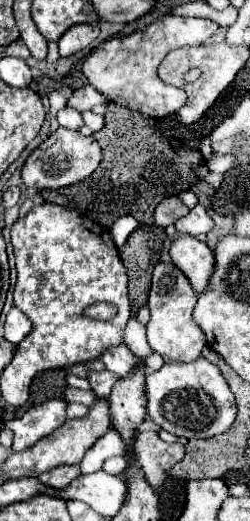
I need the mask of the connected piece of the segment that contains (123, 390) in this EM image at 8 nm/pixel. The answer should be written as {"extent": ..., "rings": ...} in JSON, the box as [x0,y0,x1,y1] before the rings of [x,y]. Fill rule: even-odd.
{"extent":[110,363,146,443],"rings":[[[144,363],[134,371],[134,375],[128,375],[126,379],[120,379],[110,395],[110,417],[114,427],[122,431],[122,437],[126,443],[134,443],[136,427],[144,421],[146,405],[144,405]]]}

